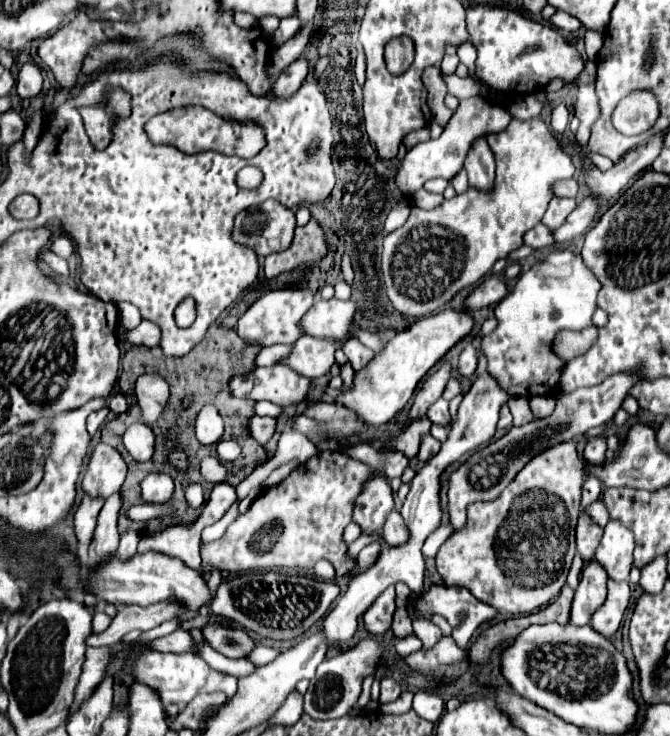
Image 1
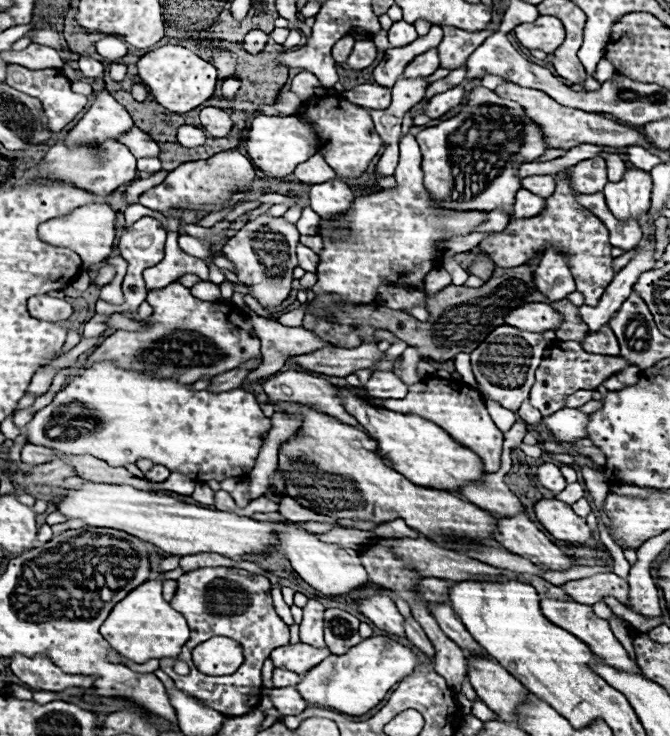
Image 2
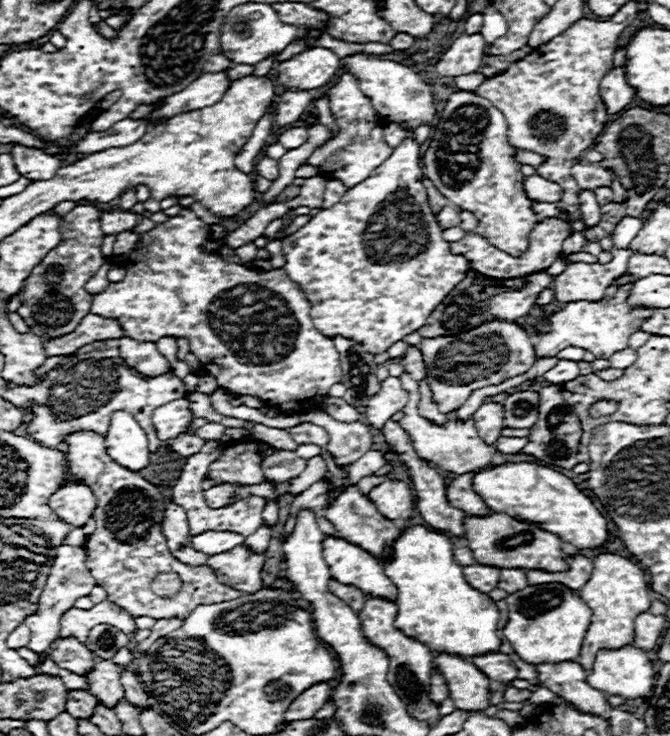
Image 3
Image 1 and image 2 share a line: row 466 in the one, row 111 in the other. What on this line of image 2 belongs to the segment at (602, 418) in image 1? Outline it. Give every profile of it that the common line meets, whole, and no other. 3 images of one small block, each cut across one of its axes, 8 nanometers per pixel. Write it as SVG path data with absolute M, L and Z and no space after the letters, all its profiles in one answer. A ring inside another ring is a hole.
M484 86L472 88L460 112L434 126L430 134L432 138L428 138L428 128L416 134L422 152L424 188L436 206L452 212L492 212L500 208L512 214L516 192L522 188L518 166L532 162L548 148L540 128L528 120L520 104L504 100Z

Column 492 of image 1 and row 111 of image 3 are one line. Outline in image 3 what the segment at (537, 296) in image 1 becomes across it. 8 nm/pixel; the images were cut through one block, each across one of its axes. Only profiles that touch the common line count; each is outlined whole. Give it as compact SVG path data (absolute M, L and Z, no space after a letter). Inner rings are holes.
M340 74L336 84L326 92L326 96L330 100L330 112L334 114L338 124L338 134L318 146L308 158L308 164L316 166L318 174L342 180L344 186L350 188L362 182L372 170L376 170L394 152L394 148L388 146L384 140L386 118L372 108L370 100L360 90L355 76Z

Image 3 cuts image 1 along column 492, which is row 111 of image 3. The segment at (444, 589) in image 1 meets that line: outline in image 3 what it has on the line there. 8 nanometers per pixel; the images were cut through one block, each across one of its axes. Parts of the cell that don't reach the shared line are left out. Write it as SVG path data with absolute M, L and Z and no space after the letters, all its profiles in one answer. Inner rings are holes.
M618 66L612 68L610 72L606 72L606 76L600 82L600 96L608 108L608 114L616 114L620 110L624 110L632 98L634 98L636 90L626 82L626 68Z

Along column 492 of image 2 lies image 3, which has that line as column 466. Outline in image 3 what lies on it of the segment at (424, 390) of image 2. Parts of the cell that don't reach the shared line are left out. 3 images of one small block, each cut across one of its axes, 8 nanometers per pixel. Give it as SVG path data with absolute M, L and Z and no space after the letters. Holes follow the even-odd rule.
M403 372L400 376L400 380L403 388L408 392L408 404L402 408L404 412L404 418L398 422L410 436L410 442L416 450L416 454L436 466L440 466L442 470L448 470L448 472L456 472L456 474L462 474L462 472L470 472L470 470L476 470L480 466L486 466L492 458L492 454L496 454L496 450L492 446L486 446L480 438L478 438L478 432L476 432L476 426L474 426L474 420L468 420L468 422L456 422L456 412L454 414L448 414L448 424L446 426L434 426L430 424L426 418L422 418L418 414L418 382L410 378L407 372Z

